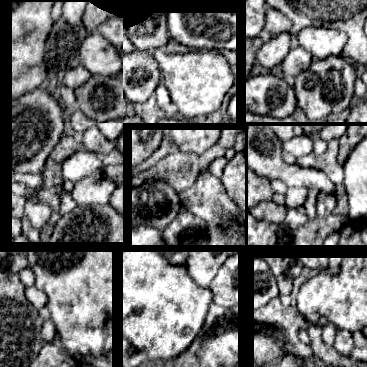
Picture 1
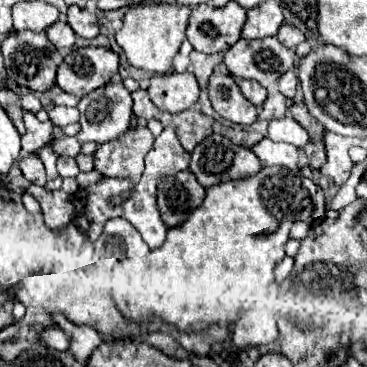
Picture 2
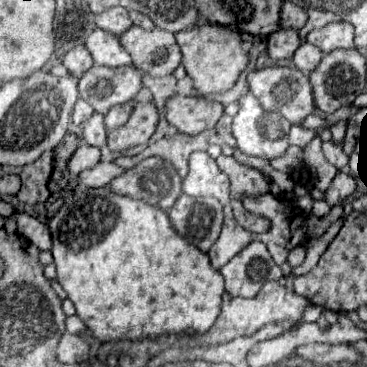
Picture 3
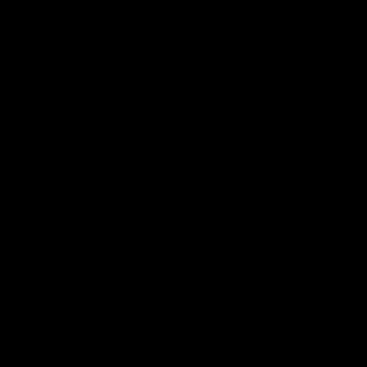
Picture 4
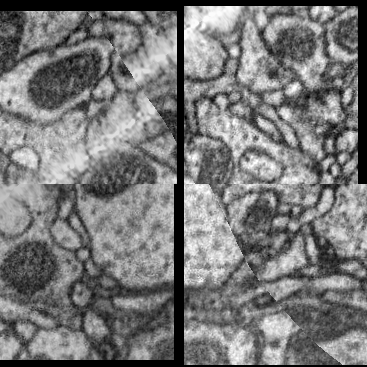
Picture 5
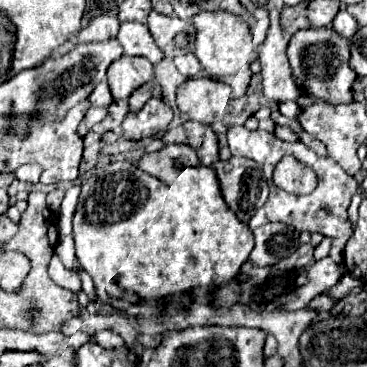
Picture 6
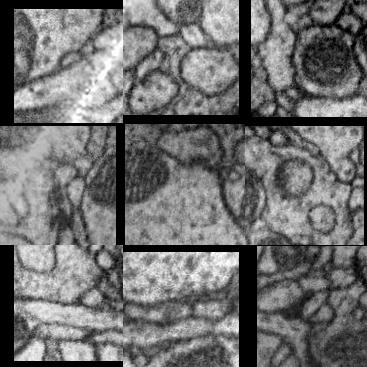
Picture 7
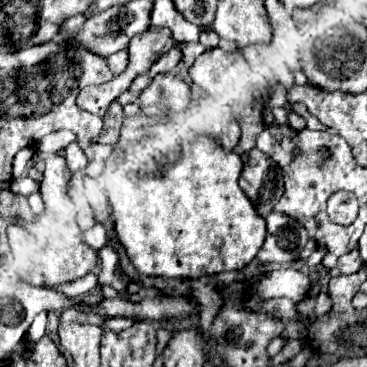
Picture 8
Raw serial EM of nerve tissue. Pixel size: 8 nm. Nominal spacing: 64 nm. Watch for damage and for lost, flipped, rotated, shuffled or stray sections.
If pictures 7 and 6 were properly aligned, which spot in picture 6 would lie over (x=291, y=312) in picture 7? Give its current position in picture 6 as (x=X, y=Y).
(x=281, y=308)

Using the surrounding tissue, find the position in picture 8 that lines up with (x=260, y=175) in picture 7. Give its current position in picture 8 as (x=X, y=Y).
(x=280, y=159)

